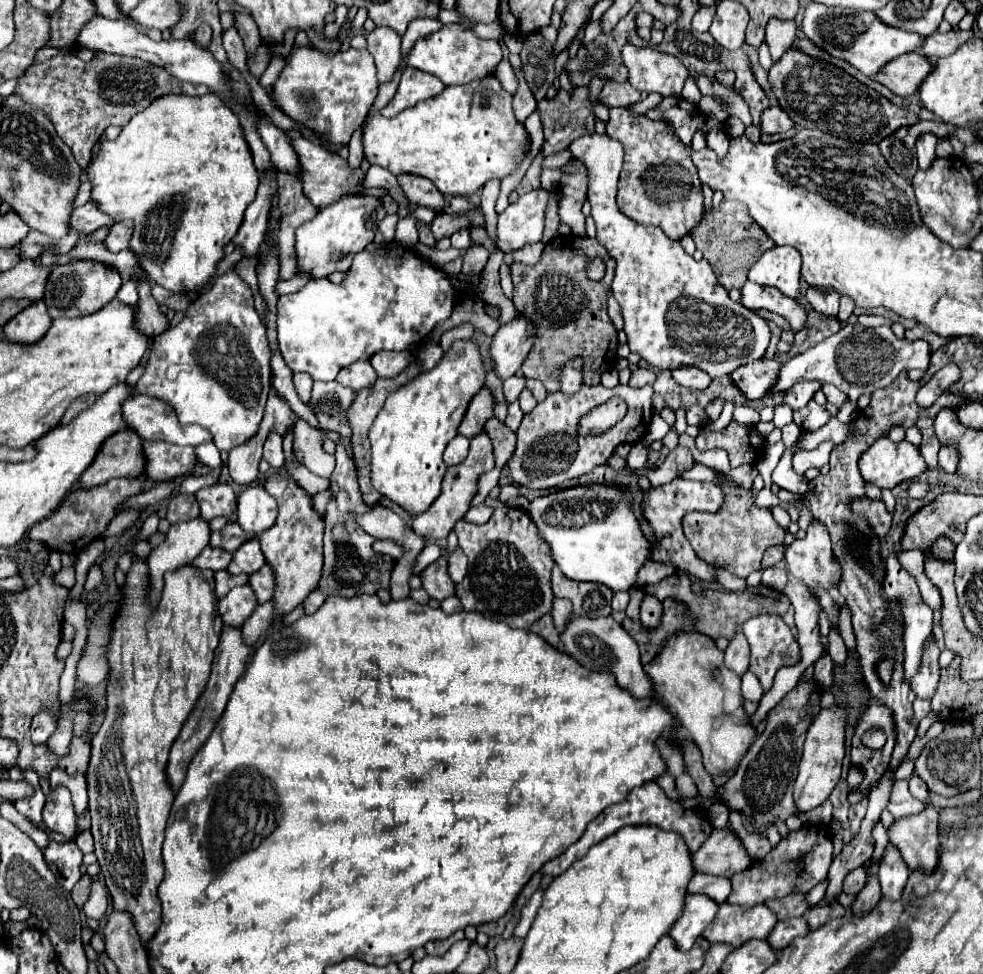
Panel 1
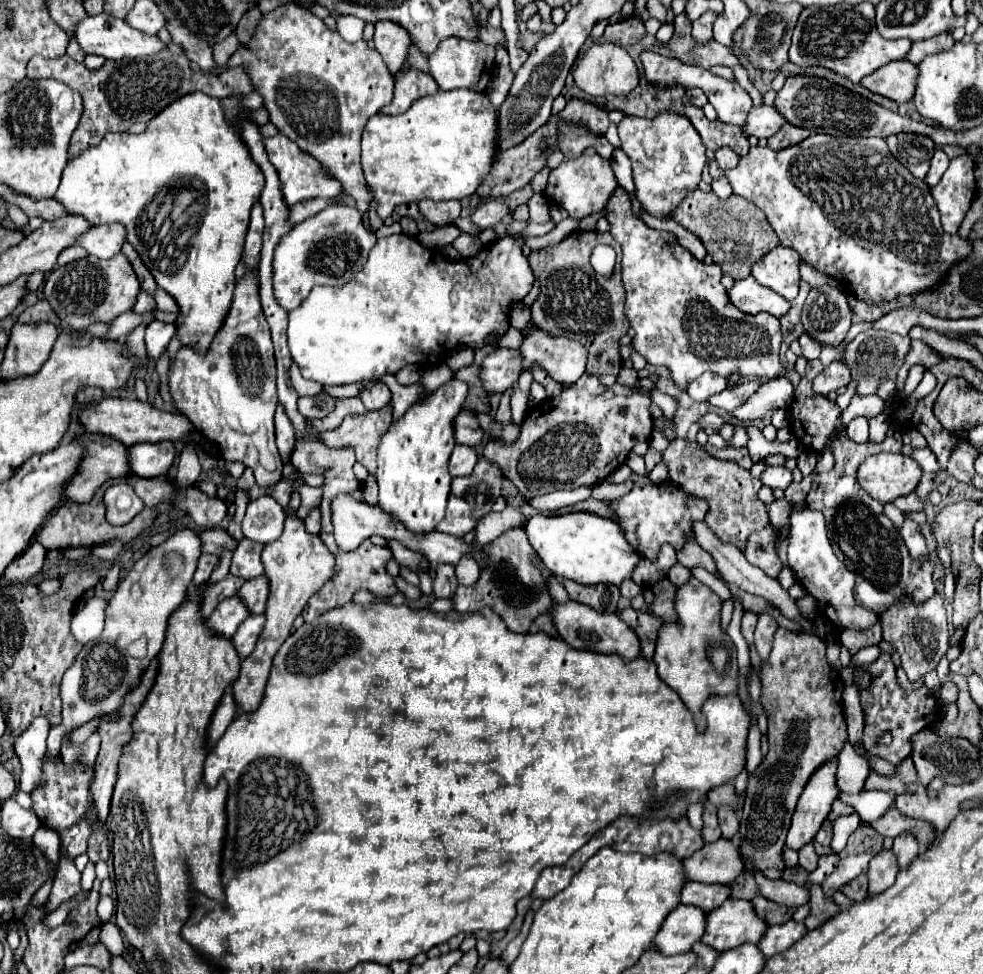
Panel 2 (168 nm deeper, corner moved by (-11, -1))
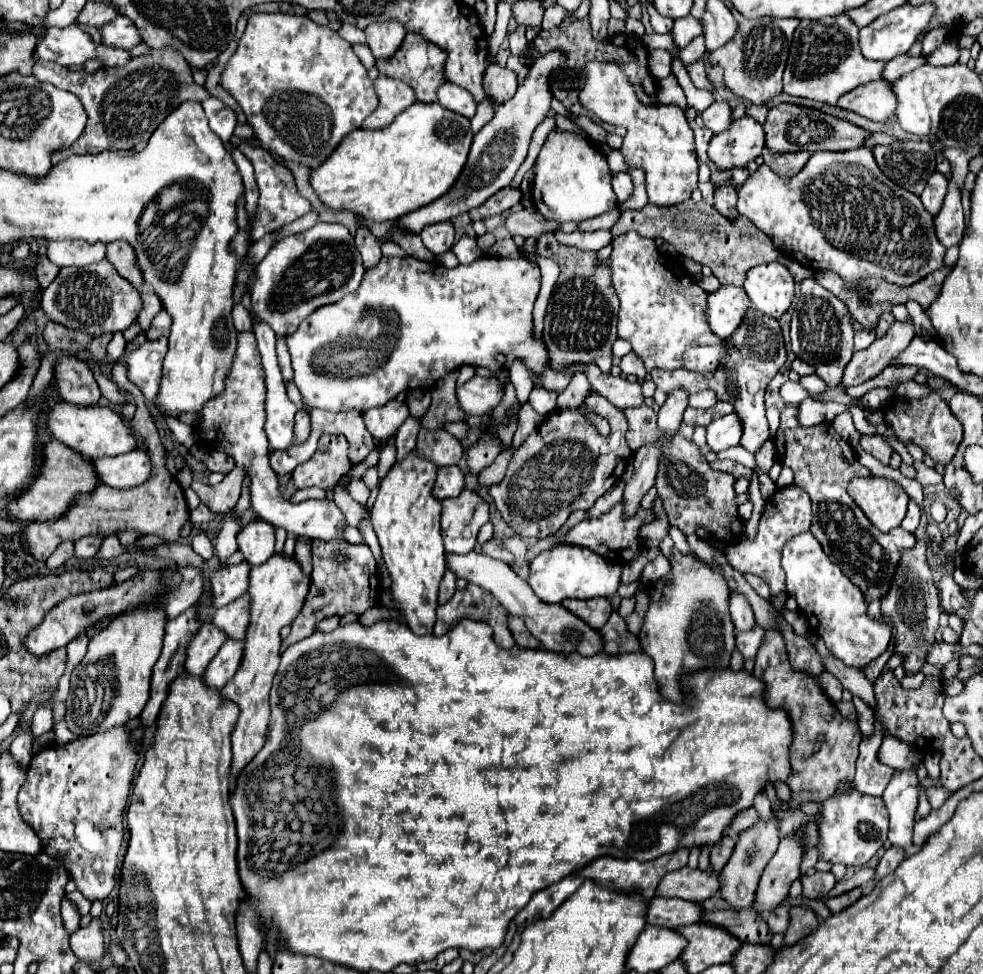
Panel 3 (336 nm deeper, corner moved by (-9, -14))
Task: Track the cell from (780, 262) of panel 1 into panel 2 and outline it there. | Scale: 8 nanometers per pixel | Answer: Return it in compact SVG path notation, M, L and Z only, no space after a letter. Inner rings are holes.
M776 246L752 266L752 276L786 300L798 296L800 286L800 254L792 248Z

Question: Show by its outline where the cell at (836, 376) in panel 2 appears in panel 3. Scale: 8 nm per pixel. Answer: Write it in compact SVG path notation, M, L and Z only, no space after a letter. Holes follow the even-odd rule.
M894 321L890 329L884 333L884 337L876 339L868 349L856 351L852 361L848 363L844 377L842 377L842 387L854 387L870 377L876 377L884 367L888 367L888 361L904 351L912 337L916 335L914 331L914 321Z

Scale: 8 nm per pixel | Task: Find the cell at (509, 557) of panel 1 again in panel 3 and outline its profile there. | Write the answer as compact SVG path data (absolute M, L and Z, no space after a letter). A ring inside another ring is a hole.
M468 585L464 591L456 591L456 595L450 601L438 607L438 621L434 627L434 635L440 637L448 633L462 619L472 621L482 619L492 627L494 643L504 649L510 649L516 643L510 635L510 629L506 627L506 615L508 611L496 599L492 599L490 593L482 591L476 585Z

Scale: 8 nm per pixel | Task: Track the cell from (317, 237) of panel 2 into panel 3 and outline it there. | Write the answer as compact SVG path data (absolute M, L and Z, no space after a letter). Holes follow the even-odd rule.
M316 223L304 233L276 241L258 263L256 281L250 285L252 313L256 321L268 323L278 337L292 335L312 311L354 293L362 275L362 259L348 229L338 223Z

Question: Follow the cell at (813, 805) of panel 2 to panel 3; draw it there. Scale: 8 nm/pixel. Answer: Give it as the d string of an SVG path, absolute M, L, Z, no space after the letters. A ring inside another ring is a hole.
M798 831L780 841L776 855L766 865L752 907L758 913L772 913L788 895L790 885L800 877L800 861L804 855L802 837Z

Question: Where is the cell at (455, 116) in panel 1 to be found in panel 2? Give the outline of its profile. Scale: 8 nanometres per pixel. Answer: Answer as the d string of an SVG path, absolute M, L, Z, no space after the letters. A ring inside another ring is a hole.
M448 90L436 92L416 100L408 112L400 116L376 114L368 120L362 134L362 170L366 174L368 186L374 190L378 200L378 216L382 220L390 218L394 206L406 202L418 202L422 198L432 200L462 200L472 196L484 178L496 164L500 150L500 118L498 108L492 106L486 92L474 90Z

